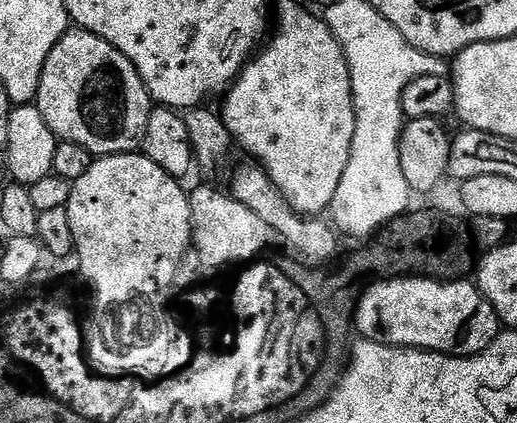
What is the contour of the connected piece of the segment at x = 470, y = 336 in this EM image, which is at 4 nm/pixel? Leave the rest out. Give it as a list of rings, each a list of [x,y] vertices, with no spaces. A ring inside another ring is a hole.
[[[426,276],[372,281],[359,295],[353,326],[369,342],[406,346],[409,350],[431,350],[434,354],[449,354],[453,358],[471,358],[475,354],[484,354],[501,332],[501,323],[493,304],[489,304],[474,281],[438,282],[436,278]]]

